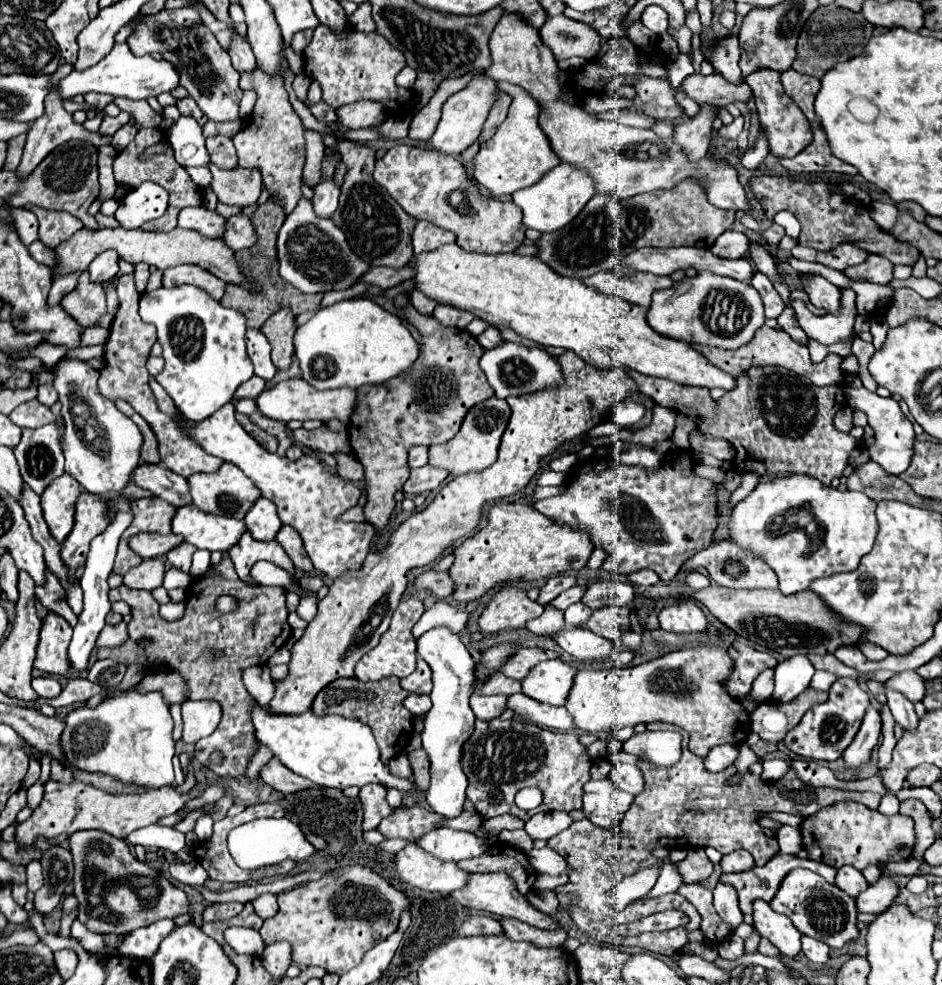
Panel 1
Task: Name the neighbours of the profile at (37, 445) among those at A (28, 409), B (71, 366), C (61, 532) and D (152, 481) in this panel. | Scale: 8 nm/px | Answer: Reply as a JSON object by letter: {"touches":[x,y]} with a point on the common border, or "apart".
{"A":{"touches":[38,427]},"B":{"touches":[63,458]},"C":{"touches":[50,482]},"D":"apart"}

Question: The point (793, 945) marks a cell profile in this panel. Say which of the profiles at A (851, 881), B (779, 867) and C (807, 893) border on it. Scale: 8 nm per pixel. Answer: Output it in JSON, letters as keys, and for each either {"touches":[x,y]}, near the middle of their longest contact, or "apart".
{"A":"apart","B":{"touches":[754,900]},"C":{"touches":[787,916]}}

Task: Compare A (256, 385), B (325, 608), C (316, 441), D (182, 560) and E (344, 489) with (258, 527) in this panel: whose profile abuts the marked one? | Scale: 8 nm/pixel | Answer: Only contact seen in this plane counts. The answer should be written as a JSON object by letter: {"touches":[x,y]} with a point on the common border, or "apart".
{"A":"apart","B":"apart","C":"apart","D":"apart","E":{"touches":[274,505]}}

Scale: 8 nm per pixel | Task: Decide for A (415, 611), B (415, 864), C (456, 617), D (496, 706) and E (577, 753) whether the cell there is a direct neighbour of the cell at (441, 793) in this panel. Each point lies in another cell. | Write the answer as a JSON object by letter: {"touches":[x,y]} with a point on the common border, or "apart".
{"A":{"touches":[415,648]},"B":"apart","C":{"touches":[435,627]},"D":{"touches":[471,707]},"E":{"touches":[462,756]}}

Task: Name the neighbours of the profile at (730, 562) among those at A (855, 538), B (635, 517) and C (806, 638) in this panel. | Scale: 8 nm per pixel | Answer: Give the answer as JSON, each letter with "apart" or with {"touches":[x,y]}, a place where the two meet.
{"A":{"touches":[757,557]},"B":{"touches":[694,554]},"C":{"touches":[744,588]}}

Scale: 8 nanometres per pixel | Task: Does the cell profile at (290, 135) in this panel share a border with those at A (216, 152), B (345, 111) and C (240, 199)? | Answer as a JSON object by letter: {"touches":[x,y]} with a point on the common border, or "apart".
{"A":{"touches":[235,152]},"B":"apart","C":{"touches":[255,170]}}

